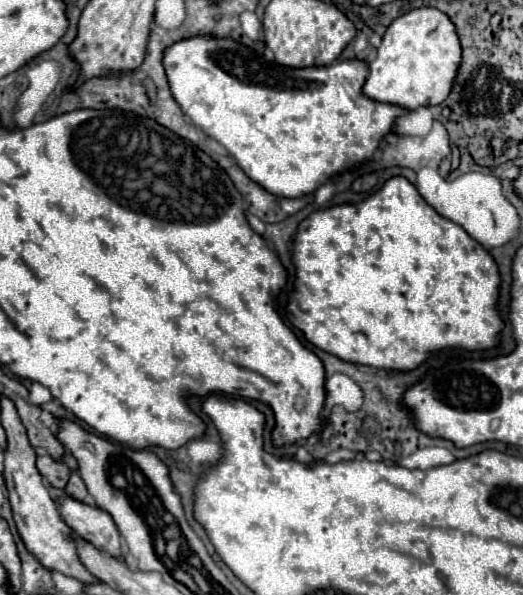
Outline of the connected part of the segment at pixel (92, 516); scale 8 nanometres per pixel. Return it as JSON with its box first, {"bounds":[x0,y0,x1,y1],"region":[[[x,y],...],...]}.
{"bounds":[59,496,123,560],"region":[[[63,496],[59,506],[61,506],[63,520],[77,536],[85,538],[99,550],[103,550],[119,560],[123,558],[121,534],[109,512],[105,512],[97,506],[87,506],[69,496]]]}

